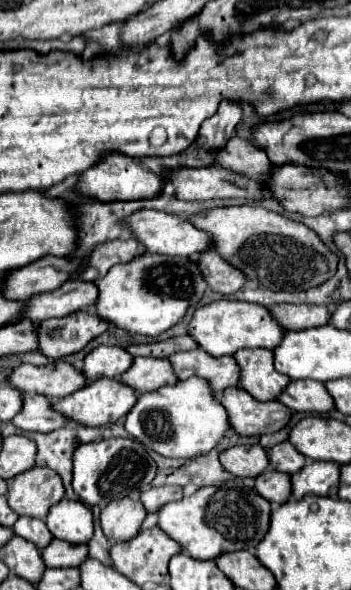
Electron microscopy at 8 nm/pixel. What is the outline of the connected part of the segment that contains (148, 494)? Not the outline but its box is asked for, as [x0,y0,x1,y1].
[139,486,183,530]

